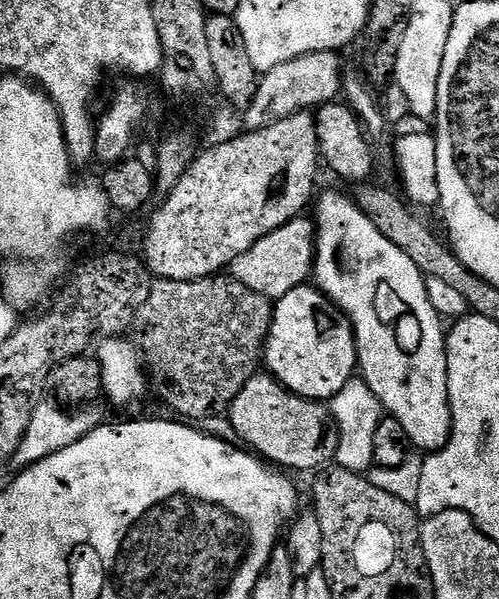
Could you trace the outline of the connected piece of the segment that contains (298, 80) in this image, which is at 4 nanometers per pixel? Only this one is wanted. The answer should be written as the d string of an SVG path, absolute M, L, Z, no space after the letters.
M313 52L307 56L292 58L292 62L284 62L265 72L258 81L252 104L244 111L245 131L255 132L297 112L314 110L321 105L337 101L344 79L344 71L342 72L342 64L338 58L338 52Z

